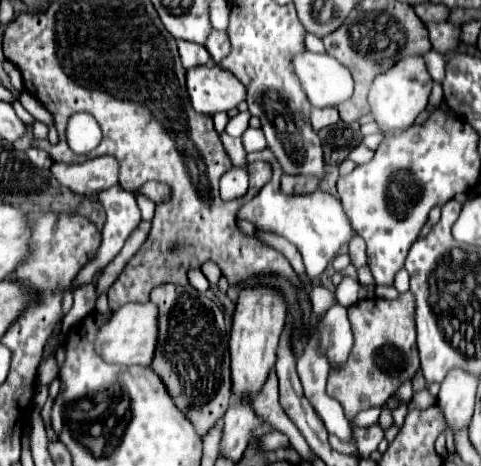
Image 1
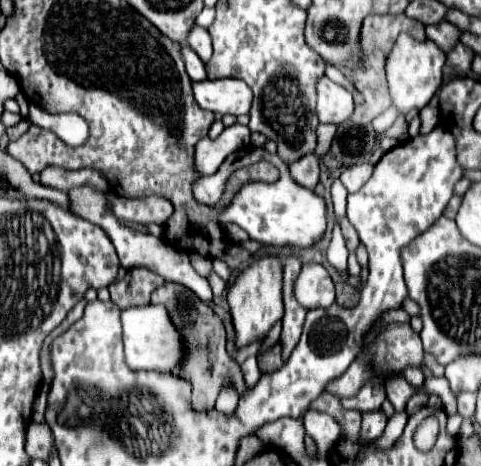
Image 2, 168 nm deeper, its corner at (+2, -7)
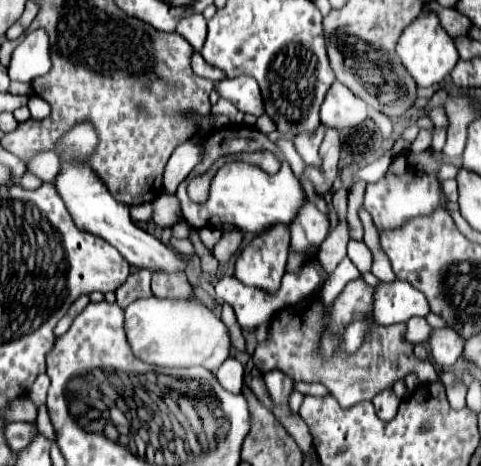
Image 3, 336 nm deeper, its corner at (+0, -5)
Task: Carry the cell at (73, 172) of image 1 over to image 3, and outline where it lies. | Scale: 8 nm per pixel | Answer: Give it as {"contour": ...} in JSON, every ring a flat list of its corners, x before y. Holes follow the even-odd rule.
{"contour":[[42,151,26,163,26,169,42,181,54,181,58,175,58,157,52,151]]}

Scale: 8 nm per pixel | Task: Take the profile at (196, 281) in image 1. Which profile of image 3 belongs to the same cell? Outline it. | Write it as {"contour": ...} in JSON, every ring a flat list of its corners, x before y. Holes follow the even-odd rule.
{"contour":[[82,121,70,127,70,131,66,131,66,135,56,143,56,153,60,155,60,171,58,177,54,179,54,187,58,189,58,195,62,197,66,209,72,213,74,223,82,231,106,239,134,267,150,269,150,271,184,271,186,263,176,257,174,249,164,245,162,241,158,241,138,225,134,225,134,221,128,215,128,207,114,201,106,185,88,165,88,159,94,155,96,147,98,147,98,135,94,125,90,125,90,121]]}

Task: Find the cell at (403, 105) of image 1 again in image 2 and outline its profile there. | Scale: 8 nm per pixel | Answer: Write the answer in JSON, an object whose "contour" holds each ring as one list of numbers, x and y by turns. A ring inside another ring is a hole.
{"contour":[[400,35,386,63,388,77,388,93,392,99,392,107,398,109,400,117,406,117,412,109,422,109,430,103,438,87,442,85,442,67,444,67,444,51,436,47,432,41,416,41,410,35]]}

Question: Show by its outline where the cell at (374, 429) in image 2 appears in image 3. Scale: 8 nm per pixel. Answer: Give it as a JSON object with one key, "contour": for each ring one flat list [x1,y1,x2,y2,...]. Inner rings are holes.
{"contour":[[384,389,384,393,378,393,378,397,372,399,374,407,376,407,376,413,382,421,390,421,396,411,398,411,398,405,400,405,400,399,394,395,392,389]]}

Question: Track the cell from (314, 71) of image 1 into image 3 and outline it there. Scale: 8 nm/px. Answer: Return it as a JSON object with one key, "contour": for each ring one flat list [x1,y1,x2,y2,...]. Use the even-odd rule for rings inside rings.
{"contour":[[334,81,322,103,320,121,326,127,334,127,340,131,360,125,366,117,368,117,368,105,340,81]]}

